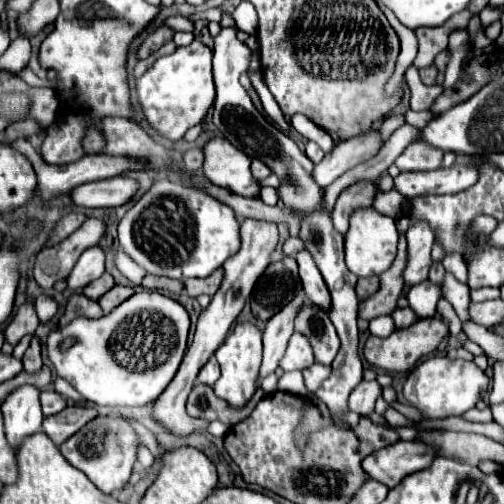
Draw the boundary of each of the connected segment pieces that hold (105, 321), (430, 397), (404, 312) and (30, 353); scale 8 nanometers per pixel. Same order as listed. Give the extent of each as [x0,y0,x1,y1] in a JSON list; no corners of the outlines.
[[47,291,189,409],[403,357,487,419],[391,307,417,329],[23,339,43,373]]

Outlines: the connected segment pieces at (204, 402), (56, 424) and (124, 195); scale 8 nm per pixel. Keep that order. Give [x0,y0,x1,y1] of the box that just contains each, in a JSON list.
[[187,383,265,427],[43,407,97,445],[71,175,139,207]]

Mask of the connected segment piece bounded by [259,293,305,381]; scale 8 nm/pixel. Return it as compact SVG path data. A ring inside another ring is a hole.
M297 295L293 299L293 303L289 303L287 307L283 307L277 315L273 315L267 321L267 327L263 331L263 345L265 345L265 357L261 363L261 371L259 371L259 381L263 381L267 375L275 373L289 337L293 335L293 319L295 319L295 307L299 307L299 303L305 303L305 295Z

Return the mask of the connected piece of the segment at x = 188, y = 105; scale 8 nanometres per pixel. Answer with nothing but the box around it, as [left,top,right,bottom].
[137,41,215,141]

